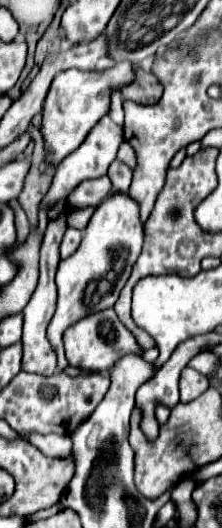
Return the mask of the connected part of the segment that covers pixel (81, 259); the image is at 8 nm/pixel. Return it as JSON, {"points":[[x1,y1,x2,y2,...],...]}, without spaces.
{"points":[[113,189,95,209,91,221,83,231,83,241,79,249,63,259,57,267,57,309,47,327,47,339,57,353,59,369,67,367,65,351,63,351,63,333,75,325,77,321,105,311,115,305,123,285,129,279,131,267,137,261,143,247,143,223,139,215,139,205,125,191]]}

